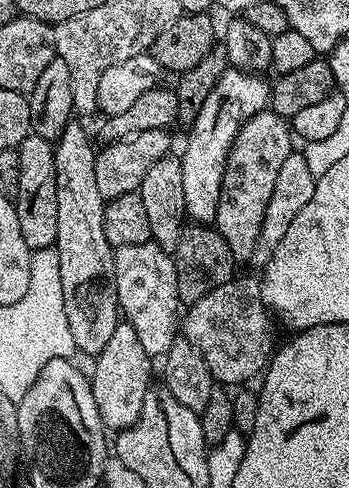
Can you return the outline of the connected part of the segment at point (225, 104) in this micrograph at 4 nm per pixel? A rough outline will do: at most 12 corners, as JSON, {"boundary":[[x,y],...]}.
{"boundary":[[228,67],[181,151],[187,216],[214,225],[233,142],[271,102]]}

